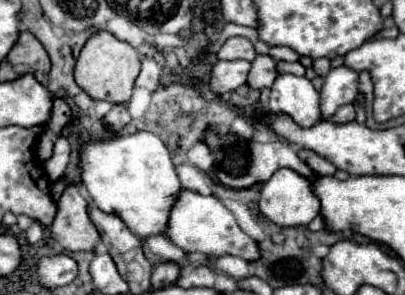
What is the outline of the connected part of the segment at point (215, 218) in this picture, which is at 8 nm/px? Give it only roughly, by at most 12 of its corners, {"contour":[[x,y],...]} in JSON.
{"contour":[[182,191],[166,237],[186,253],[258,261],[260,247],[212,195]]}

